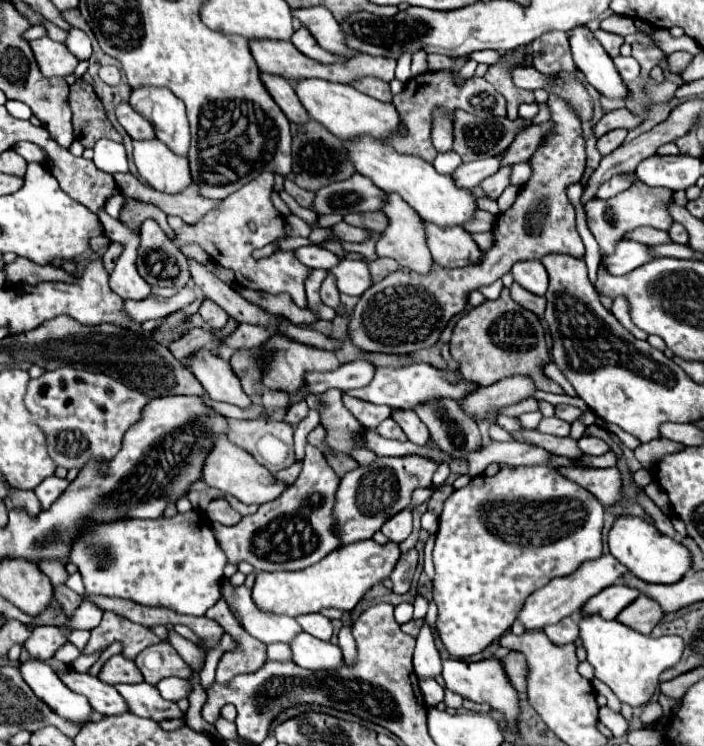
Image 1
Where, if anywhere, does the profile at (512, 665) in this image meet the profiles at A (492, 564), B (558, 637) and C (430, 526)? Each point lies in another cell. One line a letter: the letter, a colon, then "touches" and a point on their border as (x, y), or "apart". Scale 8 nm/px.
A: apart
B: apart
C: apart

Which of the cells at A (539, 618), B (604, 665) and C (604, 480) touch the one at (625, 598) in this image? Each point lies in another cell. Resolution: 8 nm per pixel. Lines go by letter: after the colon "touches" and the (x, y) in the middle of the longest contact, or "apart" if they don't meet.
A: touches (598, 593)
B: touches (599, 614)
C: apart

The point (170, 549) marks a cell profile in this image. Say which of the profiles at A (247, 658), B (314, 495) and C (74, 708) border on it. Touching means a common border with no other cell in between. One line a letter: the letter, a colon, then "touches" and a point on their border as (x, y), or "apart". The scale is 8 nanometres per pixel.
A: touches (212, 606)
B: touches (218, 543)
C: apart

